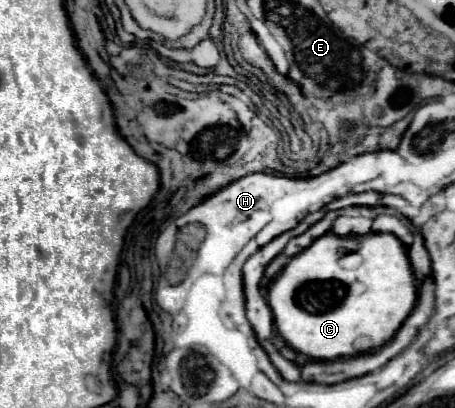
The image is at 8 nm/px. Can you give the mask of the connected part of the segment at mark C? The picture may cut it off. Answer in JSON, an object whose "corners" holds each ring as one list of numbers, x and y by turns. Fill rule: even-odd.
{"corners":[[325,233,321,239,315,239,301,255,289,259,279,277,275,277,267,291,267,303,273,311,273,319,279,335,285,343,297,353,307,355,309,359,335,359,335,357,353,357,357,353,367,353,385,345,405,321,405,315,413,309,417,301,415,277,405,253,405,245,395,235,363,235,357,243,361,245,361,263,355,269,345,269,341,265,339,249,347,243,345,237,335,233]]}

